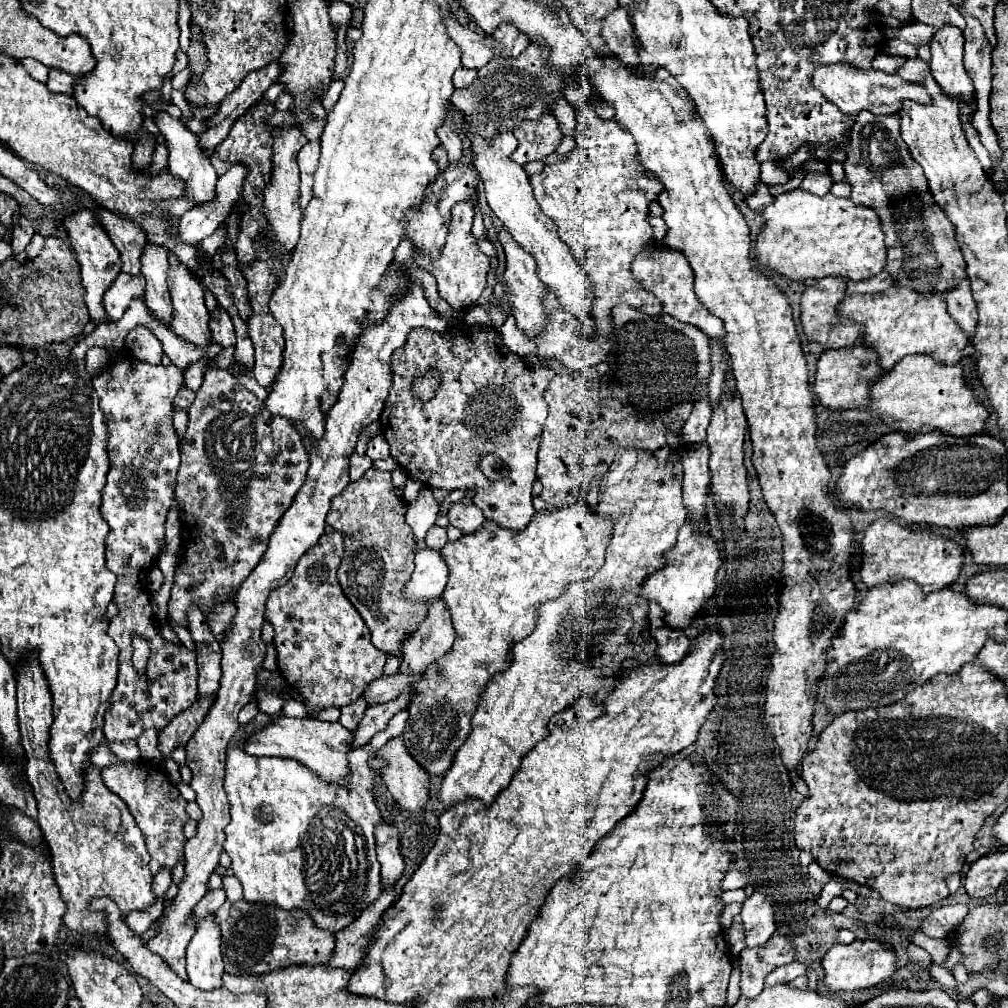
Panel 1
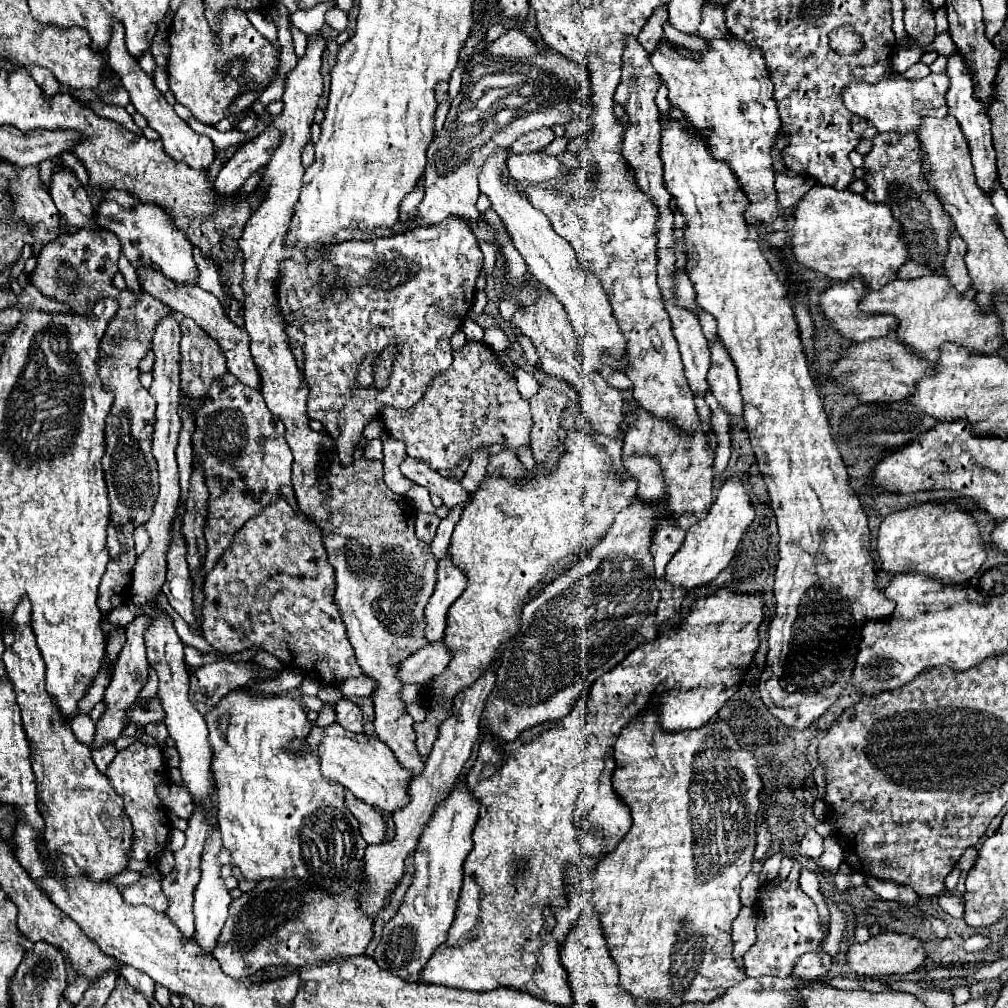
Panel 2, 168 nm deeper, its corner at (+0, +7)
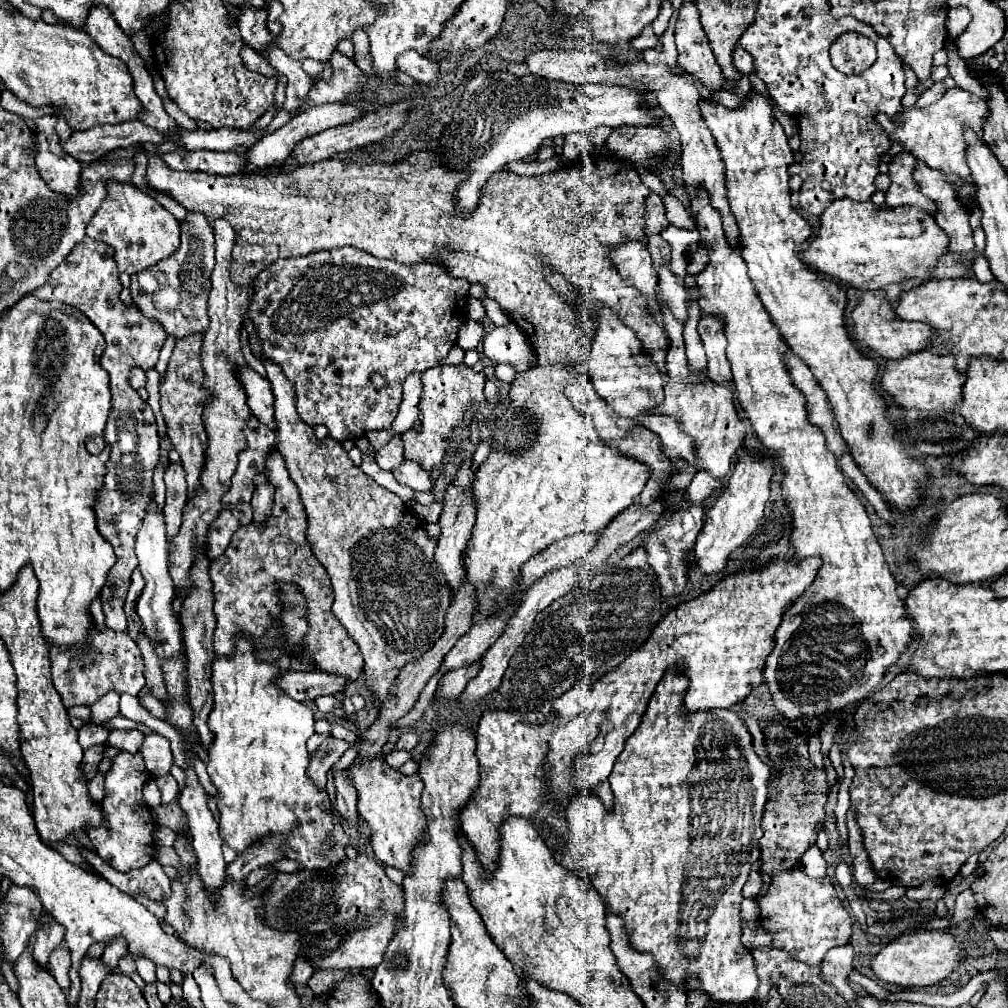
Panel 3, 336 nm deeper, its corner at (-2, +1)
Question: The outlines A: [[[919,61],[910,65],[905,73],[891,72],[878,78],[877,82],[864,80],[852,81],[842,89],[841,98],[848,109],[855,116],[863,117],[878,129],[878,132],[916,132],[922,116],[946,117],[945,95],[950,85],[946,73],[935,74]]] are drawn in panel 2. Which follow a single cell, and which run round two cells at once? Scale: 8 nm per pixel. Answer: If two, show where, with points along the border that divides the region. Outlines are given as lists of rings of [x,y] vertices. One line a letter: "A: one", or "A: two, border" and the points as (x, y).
A: two, border (931, 73), (917, 78), (908, 78), (902, 75)

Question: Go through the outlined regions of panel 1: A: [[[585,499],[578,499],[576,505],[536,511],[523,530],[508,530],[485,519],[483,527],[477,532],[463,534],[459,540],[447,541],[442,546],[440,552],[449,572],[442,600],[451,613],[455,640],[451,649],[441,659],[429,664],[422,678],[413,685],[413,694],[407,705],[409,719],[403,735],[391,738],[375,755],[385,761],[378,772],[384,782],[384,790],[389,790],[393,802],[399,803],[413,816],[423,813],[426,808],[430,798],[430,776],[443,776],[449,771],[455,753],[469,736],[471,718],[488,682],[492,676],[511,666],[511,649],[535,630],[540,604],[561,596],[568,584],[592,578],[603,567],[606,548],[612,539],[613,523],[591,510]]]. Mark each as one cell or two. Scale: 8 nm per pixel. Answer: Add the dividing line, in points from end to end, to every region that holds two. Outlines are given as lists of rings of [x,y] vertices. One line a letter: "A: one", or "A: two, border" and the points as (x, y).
A: two, border (402, 736), (404, 745), (410, 755), (430, 775)

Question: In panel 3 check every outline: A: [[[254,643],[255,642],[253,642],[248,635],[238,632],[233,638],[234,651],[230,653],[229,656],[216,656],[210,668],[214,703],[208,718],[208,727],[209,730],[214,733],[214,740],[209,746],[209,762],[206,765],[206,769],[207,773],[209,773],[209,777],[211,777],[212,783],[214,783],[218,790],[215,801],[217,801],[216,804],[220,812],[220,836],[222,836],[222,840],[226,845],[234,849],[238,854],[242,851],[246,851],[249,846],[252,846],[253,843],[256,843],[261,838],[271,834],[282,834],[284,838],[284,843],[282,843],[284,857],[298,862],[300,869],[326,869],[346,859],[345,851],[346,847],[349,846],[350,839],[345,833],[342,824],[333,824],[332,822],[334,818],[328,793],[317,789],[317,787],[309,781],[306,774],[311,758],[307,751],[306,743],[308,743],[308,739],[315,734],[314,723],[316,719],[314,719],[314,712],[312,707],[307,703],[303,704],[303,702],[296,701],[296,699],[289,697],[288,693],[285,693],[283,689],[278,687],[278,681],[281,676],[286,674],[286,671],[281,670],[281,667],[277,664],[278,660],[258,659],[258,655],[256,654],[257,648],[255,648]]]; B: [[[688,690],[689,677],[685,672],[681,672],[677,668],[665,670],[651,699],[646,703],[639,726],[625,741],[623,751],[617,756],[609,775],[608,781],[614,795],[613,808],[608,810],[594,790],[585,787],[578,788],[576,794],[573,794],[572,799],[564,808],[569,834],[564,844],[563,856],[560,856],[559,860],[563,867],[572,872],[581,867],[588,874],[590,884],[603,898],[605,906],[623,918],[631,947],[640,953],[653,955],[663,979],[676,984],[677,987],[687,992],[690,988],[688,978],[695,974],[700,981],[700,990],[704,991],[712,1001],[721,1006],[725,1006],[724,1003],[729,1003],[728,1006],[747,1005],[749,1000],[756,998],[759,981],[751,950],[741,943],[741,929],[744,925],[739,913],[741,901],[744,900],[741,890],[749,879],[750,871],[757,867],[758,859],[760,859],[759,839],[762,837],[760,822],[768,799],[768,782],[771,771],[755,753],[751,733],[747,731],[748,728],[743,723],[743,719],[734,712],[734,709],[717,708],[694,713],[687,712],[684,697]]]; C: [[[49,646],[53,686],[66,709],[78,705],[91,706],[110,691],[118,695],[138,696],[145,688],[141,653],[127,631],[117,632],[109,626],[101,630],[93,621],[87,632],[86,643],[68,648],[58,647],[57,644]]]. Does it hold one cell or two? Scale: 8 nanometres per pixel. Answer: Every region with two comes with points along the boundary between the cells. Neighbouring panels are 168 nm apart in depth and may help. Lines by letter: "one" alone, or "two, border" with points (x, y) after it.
A: one
B: one
C: one

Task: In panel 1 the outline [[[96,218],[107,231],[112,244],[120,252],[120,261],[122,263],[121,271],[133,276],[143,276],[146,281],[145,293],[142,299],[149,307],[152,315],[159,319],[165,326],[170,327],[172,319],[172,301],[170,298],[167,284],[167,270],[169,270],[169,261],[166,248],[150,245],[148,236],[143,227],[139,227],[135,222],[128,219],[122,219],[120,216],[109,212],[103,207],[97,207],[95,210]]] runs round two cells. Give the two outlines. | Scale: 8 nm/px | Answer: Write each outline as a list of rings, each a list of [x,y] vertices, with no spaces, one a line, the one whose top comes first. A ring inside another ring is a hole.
[[[97,207],[95,213],[111,238],[112,244],[120,252],[121,271],[133,276],[141,276],[141,256],[146,246],[150,245],[143,227],[139,227],[132,220],[122,219],[103,207]]]
[[[148,245],[141,256],[141,272],[146,281],[142,299],[152,315],[165,326],[170,327],[172,319],[172,301],[167,284],[169,261],[166,248]]]

